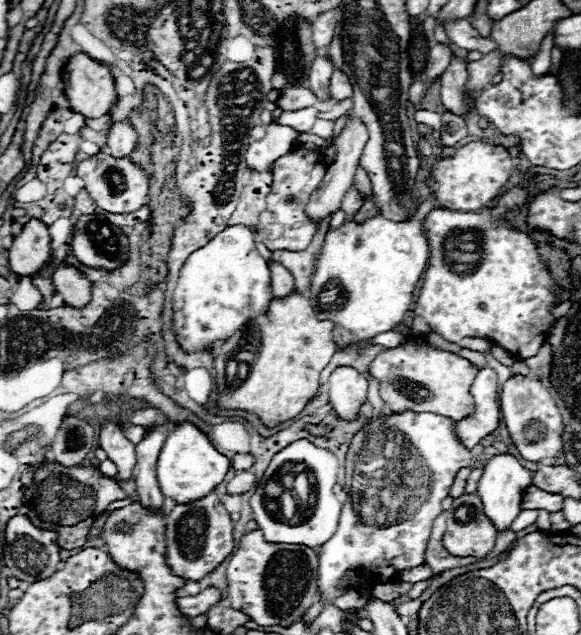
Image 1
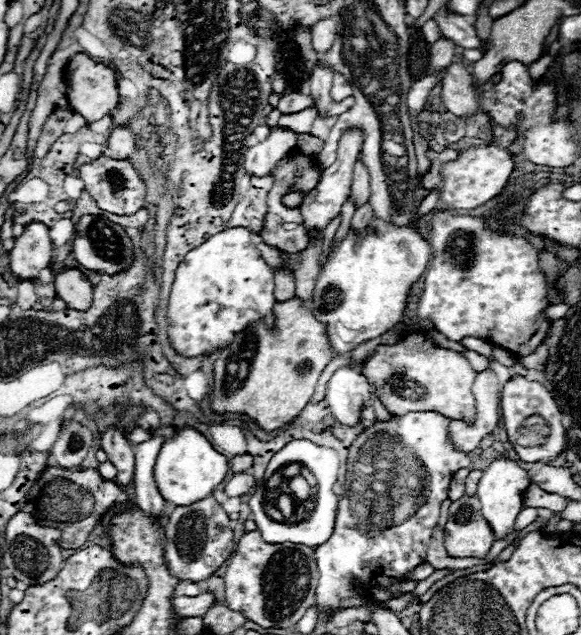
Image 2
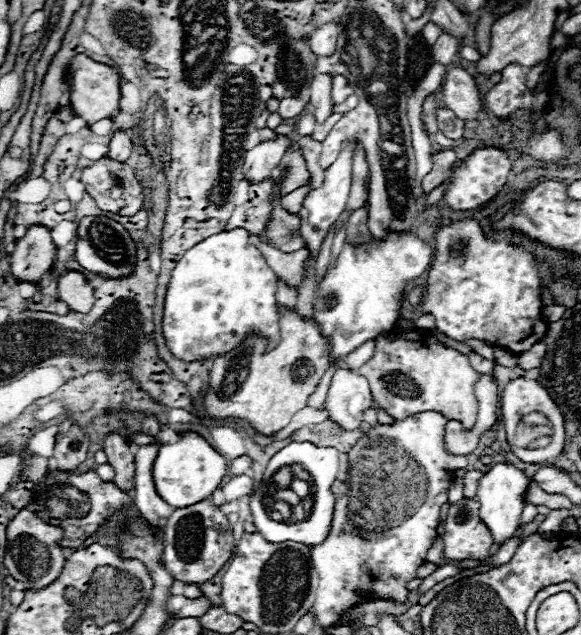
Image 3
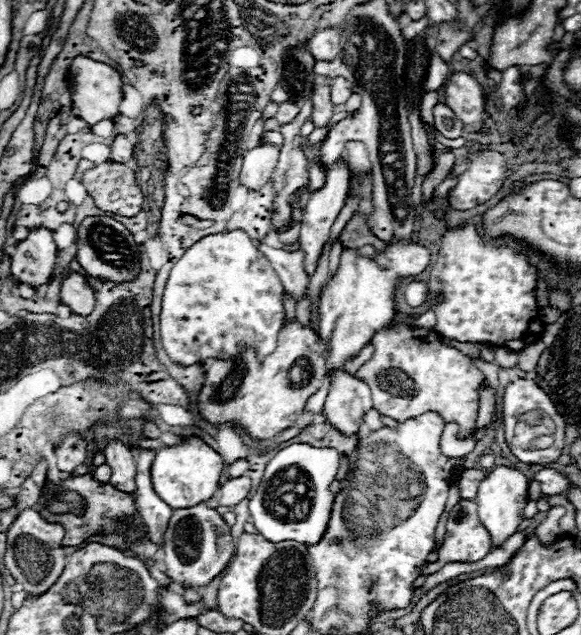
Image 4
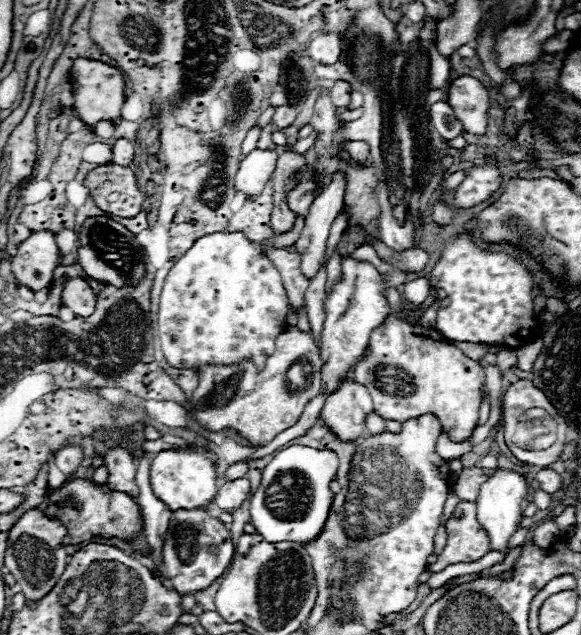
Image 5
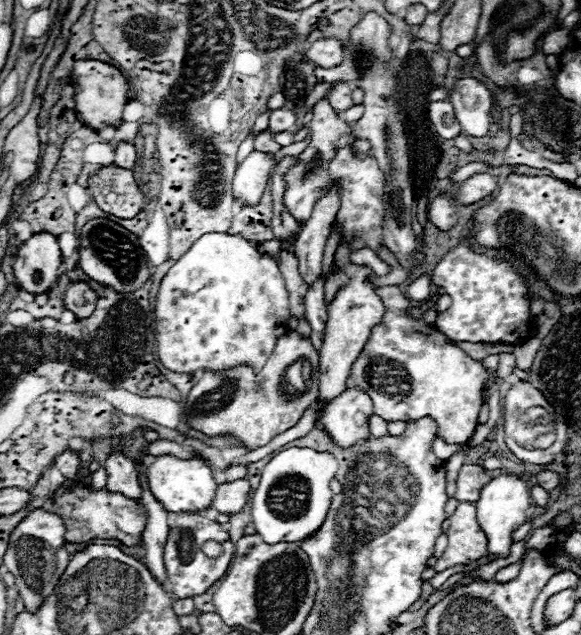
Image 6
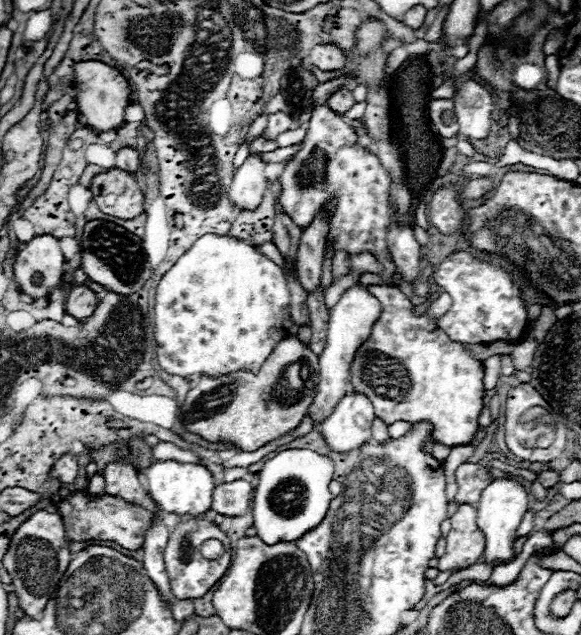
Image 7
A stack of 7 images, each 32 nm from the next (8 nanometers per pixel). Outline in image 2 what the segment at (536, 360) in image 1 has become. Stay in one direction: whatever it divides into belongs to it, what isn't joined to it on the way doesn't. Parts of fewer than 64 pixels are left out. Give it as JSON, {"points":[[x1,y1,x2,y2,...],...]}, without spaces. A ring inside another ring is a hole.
{"points":[[540,344,538,350,530,356,520,358,520,362,528,368,528,370,538,370,538,372,546,372,546,362,548,362,548,346]]}

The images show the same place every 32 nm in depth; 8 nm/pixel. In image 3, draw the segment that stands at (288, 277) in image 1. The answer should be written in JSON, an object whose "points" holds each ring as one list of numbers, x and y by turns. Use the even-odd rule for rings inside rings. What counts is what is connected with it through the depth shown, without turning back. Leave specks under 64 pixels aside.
{"points":[[279,279,276,299,280,304,293,308,297,304,297,292,294,288,290,288,284,281]]}

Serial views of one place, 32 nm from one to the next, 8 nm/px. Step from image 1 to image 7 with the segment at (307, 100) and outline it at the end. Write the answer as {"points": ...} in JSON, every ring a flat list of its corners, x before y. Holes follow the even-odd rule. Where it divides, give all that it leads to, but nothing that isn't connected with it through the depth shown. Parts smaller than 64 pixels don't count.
{"points":[[274,112,268,116,268,126,264,130,264,134,270,138,270,140,276,140,278,134,290,130,290,126,294,124,294,116,288,114,288,112]]}

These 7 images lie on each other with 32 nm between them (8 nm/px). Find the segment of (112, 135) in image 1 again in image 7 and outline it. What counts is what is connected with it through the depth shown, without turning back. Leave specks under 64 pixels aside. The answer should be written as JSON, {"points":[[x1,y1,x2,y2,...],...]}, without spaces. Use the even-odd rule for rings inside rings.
{"points":[[120,148,116,152,116,166,126,172,136,172,138,170,138,152,134,148]]}

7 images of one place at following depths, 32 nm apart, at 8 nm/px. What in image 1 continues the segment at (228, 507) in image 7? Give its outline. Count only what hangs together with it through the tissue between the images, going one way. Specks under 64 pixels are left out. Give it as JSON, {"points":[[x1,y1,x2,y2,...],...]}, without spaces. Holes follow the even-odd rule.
{"points":[[240,470,236,472,236,476,228,482,228,494,244,494,248,492,252,486,256,486,258,478,254,472,250,470]]}

